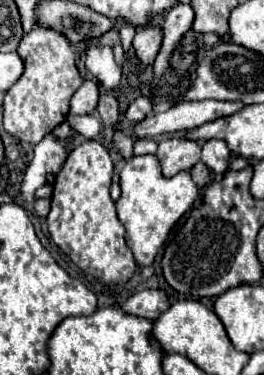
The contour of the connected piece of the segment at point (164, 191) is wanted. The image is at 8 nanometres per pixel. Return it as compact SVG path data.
M133 156L121 170L121 198L115 202L117 216L125 226L125 242L131 248L137 266L151 266L157 252L165 244L171 228L193 206L199 190L189 172L179 172L173 178L161 176L161 166L155 156Z

